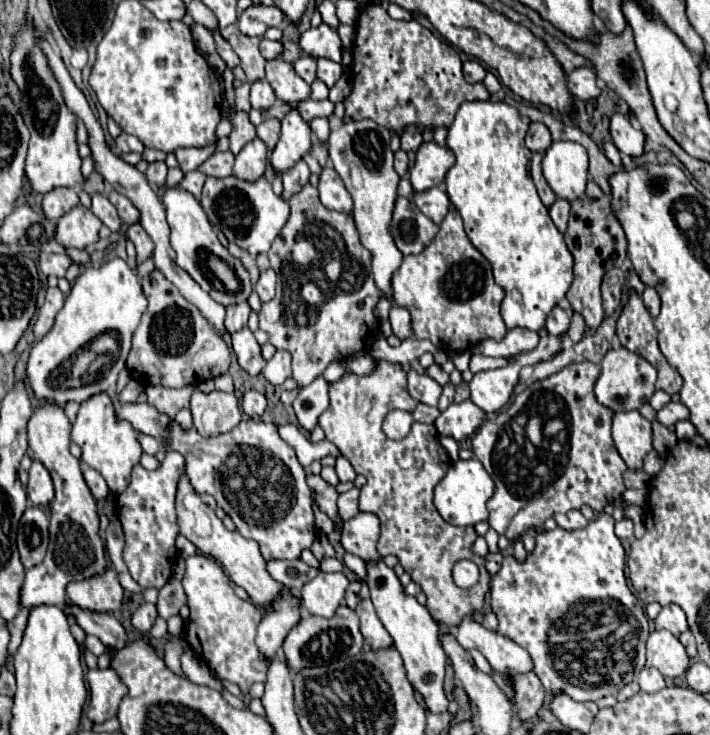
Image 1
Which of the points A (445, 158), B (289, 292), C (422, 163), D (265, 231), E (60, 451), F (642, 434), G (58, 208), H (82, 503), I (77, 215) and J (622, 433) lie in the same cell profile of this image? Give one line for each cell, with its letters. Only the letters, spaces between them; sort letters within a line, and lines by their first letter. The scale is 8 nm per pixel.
A C
B
D
E H
F J
G
I

